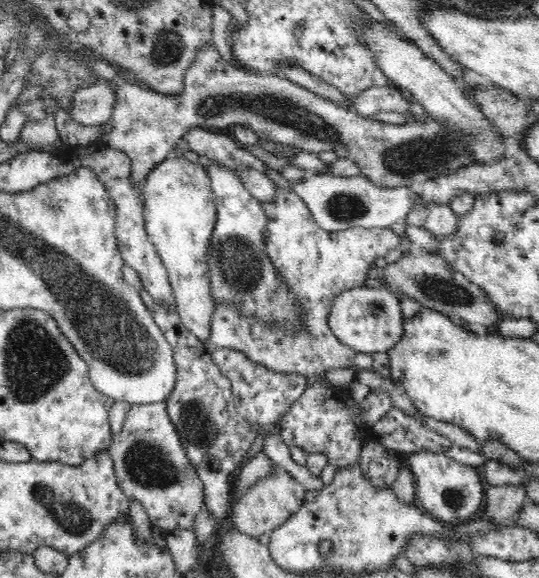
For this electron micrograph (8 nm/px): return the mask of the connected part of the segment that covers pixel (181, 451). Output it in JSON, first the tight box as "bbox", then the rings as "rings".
{"bbox":[107,401,204,532],"rings":[[[166,401],[131,405],[121,432],[107,449],[115,467],[119,488],[130,502],[141,503],[151,526],[165,532],[192,528],[195,517],[204,508],[204,486],[169,418]]]}

